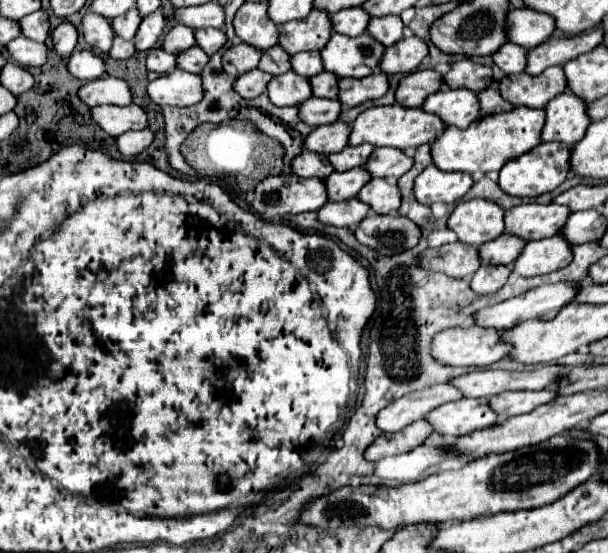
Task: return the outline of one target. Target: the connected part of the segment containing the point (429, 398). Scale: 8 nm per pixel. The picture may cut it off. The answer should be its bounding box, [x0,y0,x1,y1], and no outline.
[376,383,462,433]

